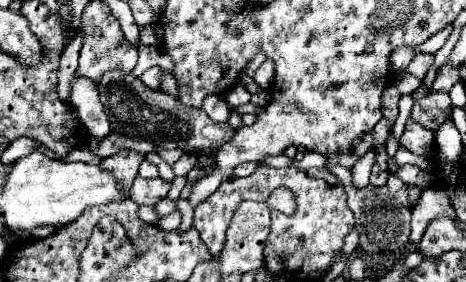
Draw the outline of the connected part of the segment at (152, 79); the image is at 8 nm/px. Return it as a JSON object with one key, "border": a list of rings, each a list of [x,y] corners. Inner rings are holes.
{"border":[[[154,66],[154,68],[146,70],[140,78],[142,78],[142,82],[144,82],[148,88],[158,90],[158,86],[160,86],[160,74],[162,74],[162,70],[160,70],[158,66]]]}

